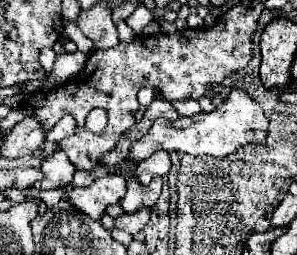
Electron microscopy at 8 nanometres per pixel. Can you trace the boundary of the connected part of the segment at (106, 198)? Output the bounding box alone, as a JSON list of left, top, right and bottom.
[67,174,125,220]

